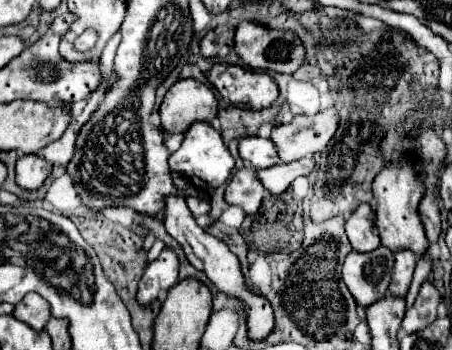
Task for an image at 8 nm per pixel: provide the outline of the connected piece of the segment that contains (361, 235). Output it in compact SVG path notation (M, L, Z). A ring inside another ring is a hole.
M367 203L355 209L351 219L345 223L345 227L347 227L347 237L349 237L353 251L369 253L381 245L379 233L375 229L375 213L371 211Z

